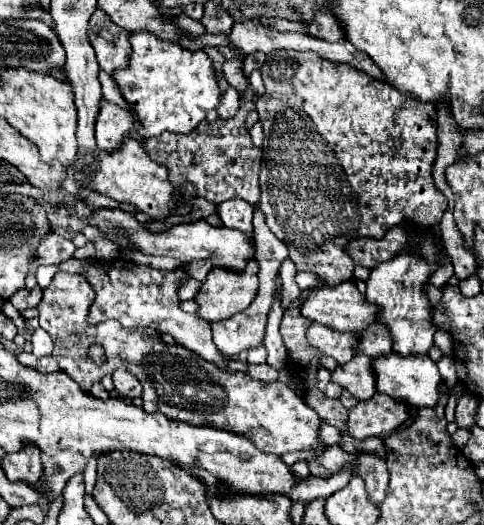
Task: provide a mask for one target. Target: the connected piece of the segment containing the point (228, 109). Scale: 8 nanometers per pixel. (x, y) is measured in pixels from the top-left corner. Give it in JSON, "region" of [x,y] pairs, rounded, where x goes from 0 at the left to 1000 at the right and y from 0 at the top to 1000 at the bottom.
{"region":[[[475,164],[475,168],[459,179],[459,194],[455,194],[455,198],[450,198],[450,206],[446,206],[450,221],[455,221],[459,229],[483,225],[483,221],[488,221],[488,213],[492,213],[492,206],[496,206],[492,190],[496,190],[496,179]]]}

